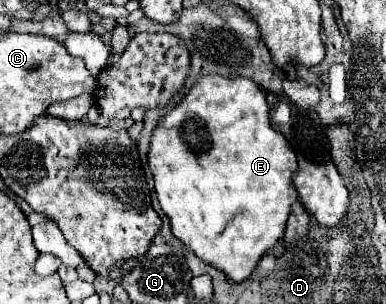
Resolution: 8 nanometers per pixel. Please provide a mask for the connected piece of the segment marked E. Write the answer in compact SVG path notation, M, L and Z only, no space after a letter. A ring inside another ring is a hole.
M200 77L190 93L154 129L148 165L154 175L160 207L170 217L174 237L192 249L200 261L224 271L234 283L248 279L262 255L284 237L290 207L298 201L292 181L292 175L298 171L296 155L286 137L272 127L266 93L246 77Z

